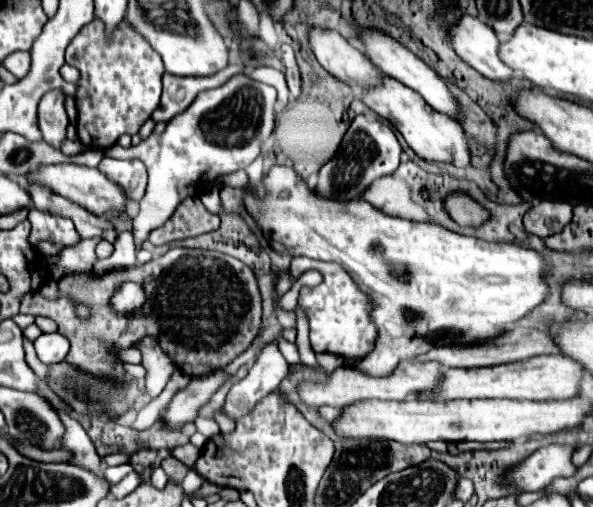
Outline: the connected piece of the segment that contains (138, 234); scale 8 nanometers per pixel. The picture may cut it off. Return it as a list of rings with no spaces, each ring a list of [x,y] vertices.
[[[238,74],[220,88],[200,92],[188,110],[176,114],[176,118],[166,124],[162,134],[152,132],[144,142],[132,148],[115,144],[106,150],[110,157],[138,158],[148,166],[148,188],[140,200],[140,212],[134,216],[136,250],[154,228],[172,216],[184,198],[196,196],[208,186],[208,170],[210,184],[214,184],[216,178],[246,168],[258,158],[260,142],[274,130],[274,100],[276,90],[272,86]]]

